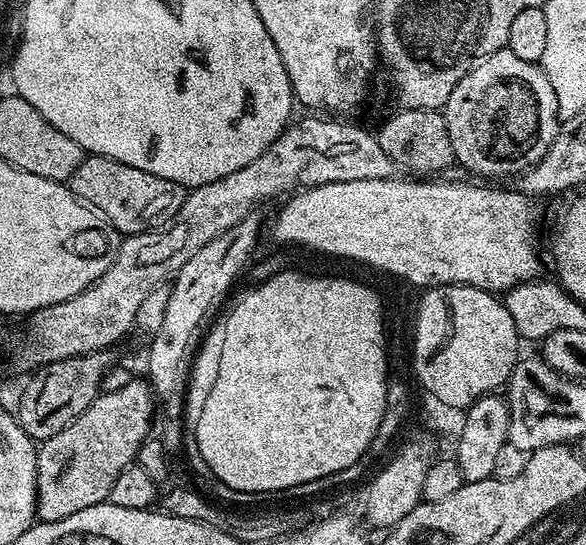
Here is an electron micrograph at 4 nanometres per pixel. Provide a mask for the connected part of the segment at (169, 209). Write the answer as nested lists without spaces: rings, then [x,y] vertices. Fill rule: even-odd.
[[[88,154],[66,183],[77,200],[84,201],[89,209],[99,213],[113,229],[116,227],[124,236],[133,236],[163,229],[171,224],[178,210],[182,210],[186,188],[179,179],[176,180],[159,171],[146,174],[146,170],[138,170],[138,166],[126,166],[126,162],[114,158]]]

